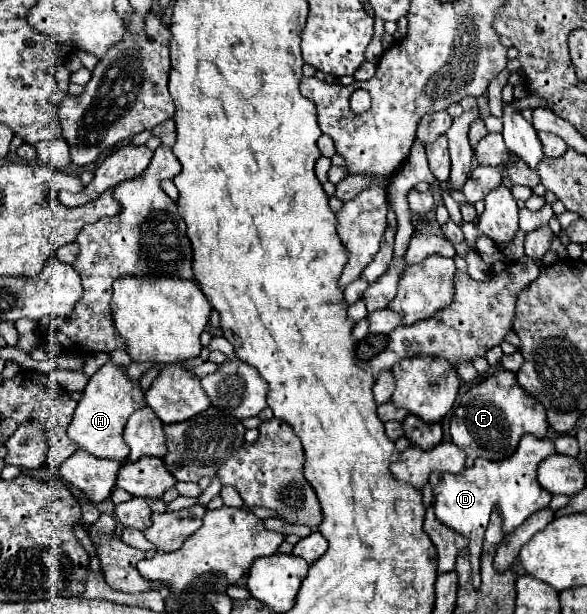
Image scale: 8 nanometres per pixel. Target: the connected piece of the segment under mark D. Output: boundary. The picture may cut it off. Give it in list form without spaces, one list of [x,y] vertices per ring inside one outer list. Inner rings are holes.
[[[523,436],[521,444],[517,446],[517,452],[509,456],[509,460],[491,462],[491,460],[475,460],[475,466],[465,468],[459,474],[449,472],[433,472],[429,476],[429,484],[435,494],[435,514],[439,522],[453,528],[455,532],[463,534],[469,540],[469,552],[471,552],[471,568],[473,568],[473,584],[479,588],[479,558],[481,558],[481,546],[485,528],[489,522],[489,514],[497,510],[503,516],[503,532],[509,534],[517,526],[521,526],[533,512],[549,506],[551,494],[541,488],[537,482],[537,466],[547,458],[557,454],[553,448],[553,442],[549,438],[537,440],[535,436]]]

